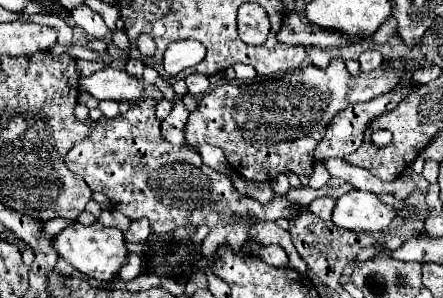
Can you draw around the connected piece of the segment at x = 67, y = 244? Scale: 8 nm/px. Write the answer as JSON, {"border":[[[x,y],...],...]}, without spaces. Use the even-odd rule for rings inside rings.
{"border":[[[100,222],[82,226],[82,224],[72,224],[68,228],[64,228],[56,238],[54,238],[54,246],[58,250],[58,254],[70,262],[76,270],[80,270],[82,274],[86,274],[88,278],[94,280],[104,280],[110,282],[112,278],[118,276],[120,268],[126,262],[128,250],[126,250],[126,242],[124,242],[124,232],[118,228],[106,228]]]}

